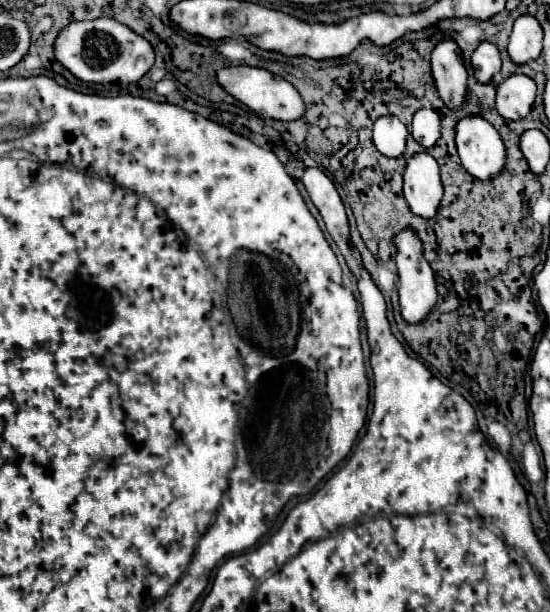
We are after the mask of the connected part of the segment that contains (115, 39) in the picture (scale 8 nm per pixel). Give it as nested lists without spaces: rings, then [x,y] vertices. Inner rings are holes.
[[[99,17],[91,21],[71,21],[65,29],[59,31],[53,49],[57,63],[71,71],[77,79],[91,83],[129,85],[139,81],[155,63],[155,53],[149,41],[133,33],[127,25],[109,17]]]

